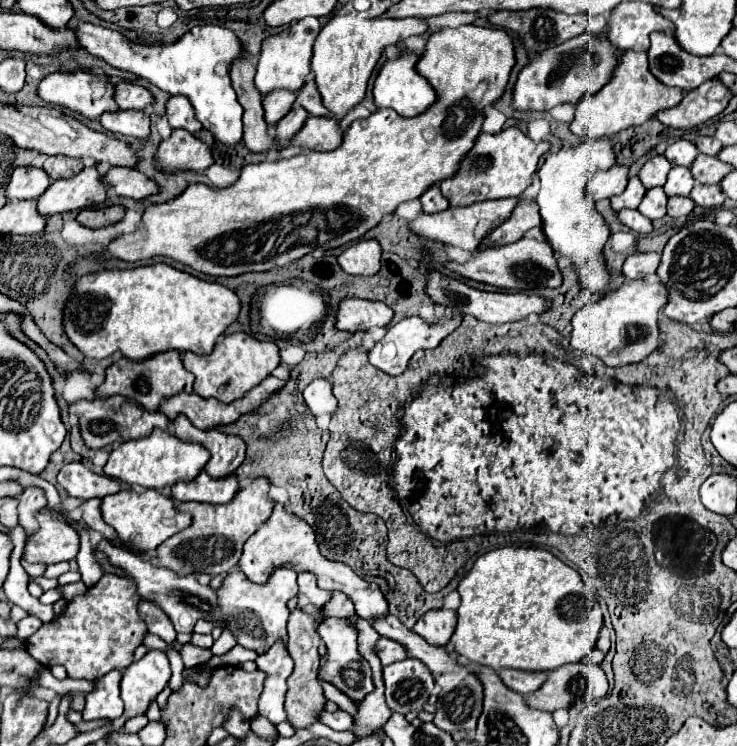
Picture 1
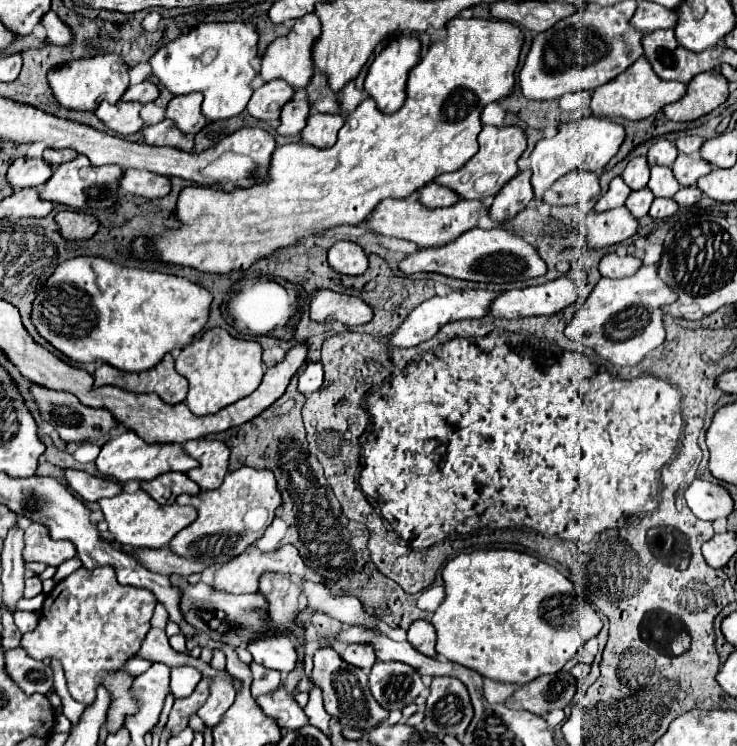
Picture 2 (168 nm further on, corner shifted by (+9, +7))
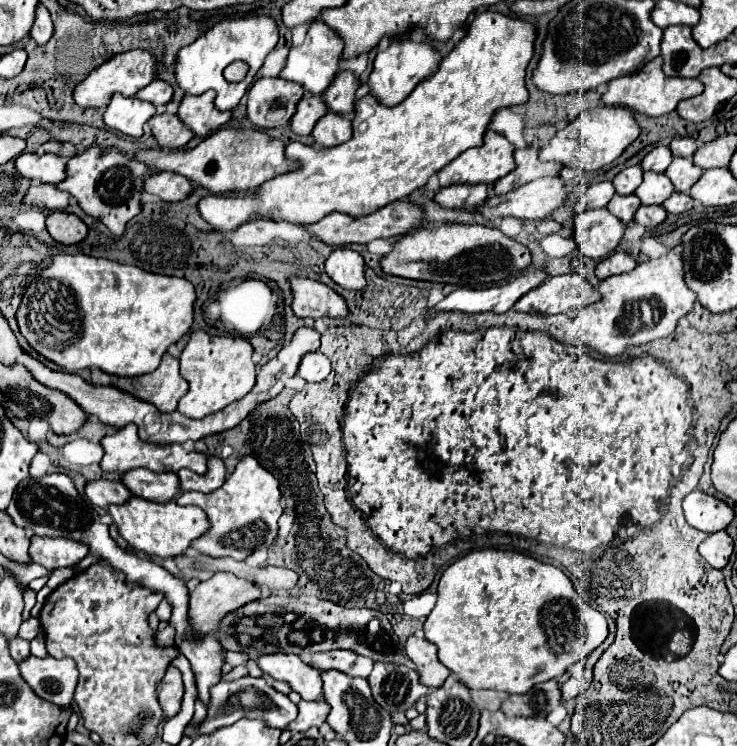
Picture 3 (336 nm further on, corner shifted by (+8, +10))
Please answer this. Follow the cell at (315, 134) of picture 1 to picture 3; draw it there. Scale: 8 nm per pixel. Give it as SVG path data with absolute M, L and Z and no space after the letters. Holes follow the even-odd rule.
M328 112L324 114L324 118L320 118L312 130L312 138L316 140L316 144L324 146L324 148L332 148L338 146L342 142L346 142L352 136L352 122L346 116Z

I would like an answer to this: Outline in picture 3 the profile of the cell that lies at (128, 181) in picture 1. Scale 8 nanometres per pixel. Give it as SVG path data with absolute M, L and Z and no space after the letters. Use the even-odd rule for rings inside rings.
M154 172L144 178L144 190L162 198L164 202L184 200L184 196L192 192L192 188L194 184L188 178L176 176L172 172Z

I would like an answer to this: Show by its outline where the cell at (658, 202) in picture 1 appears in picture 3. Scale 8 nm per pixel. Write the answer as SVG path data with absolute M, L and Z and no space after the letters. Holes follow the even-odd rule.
M616 194L616 196L610 200L610 204L608 204L608 208L610 208L620 220L624 220L626 224L634 218L638 206L640 206L640 198L634 196L634 194L628 194L628 196Z

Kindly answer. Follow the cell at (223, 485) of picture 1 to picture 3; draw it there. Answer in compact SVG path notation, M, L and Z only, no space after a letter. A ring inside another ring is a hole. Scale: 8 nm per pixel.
M138 468L138 470L126 472L122 476L122 482L132 494L160 504L170 502L180 494L180 480L174 472L156 474L156 472Z

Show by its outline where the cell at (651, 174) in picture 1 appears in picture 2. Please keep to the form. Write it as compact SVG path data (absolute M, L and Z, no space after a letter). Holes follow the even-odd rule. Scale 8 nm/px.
M635 157L627 163L625 171L621 173L623 181L633 189L633 191L639 191L647 185L647 179L649 179L649 165L647 165L647 159L645 157Z

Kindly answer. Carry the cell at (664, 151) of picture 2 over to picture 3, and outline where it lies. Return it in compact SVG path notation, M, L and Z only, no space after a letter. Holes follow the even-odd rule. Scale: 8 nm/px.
M656 146L652 148L644 160L642 160L642 168L644 170L654 170L654 172L664 172L668 168L668 164L672 162L672 150L668 146Z

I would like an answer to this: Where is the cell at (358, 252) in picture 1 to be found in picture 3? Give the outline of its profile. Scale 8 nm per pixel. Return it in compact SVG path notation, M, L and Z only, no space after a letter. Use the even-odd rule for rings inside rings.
M336 248L326 260L326 274L348 290L360 290L366 286L364 258L350 248Z

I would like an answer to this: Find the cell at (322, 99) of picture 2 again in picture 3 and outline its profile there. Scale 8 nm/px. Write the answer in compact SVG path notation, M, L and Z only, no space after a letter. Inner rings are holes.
M340 70L330 86L324 90L322 98L326 106L336 114L354 112L354 92L360 86L358 78L350 70Z

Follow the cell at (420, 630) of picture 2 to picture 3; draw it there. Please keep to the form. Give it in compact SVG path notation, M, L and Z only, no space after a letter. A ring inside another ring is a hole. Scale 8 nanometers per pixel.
M412 634L406 640L404 646L408 658L416 664L416 670L420 672L420 680L430 686L430 688L438 688L444 684L444 680L448 678L450 670L440 664L438 656L436 656L436 646L430 644L424 636L420 634Z

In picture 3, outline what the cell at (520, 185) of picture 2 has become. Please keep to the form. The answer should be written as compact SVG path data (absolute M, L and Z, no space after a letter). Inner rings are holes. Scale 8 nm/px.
M536 148L516 150L514 158L516 158L516 168L494 184L494 192L498 196L512 192L512 190L524 186L526 182L532 182L546 174L560 174L560 168L562 168L556 162L540 162Z

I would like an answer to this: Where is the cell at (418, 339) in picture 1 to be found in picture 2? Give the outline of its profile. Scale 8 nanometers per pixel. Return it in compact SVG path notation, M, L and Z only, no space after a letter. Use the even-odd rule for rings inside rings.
M465 289L465 291L451 291L445 297L433 297L427 299L425 303L421 303L419 307L415 307L407 319L403 321L403 325L389 337L389 343L395 347L415 347L423 341L429 341L439 327L443 327L445 323L457 321L457 319L473 319L473 317L485 317L489 315L491 303L493 299L497 299L499 293L497 291L481 291L481 289Z

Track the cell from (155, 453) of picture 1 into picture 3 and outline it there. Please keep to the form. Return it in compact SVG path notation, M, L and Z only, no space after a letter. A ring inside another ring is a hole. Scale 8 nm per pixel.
M128 424L124 428L120 428L116 434L112 436L104 436L102 438L102 448L104 448L104 458L100 462L100 468L104 472L118 472L118 474L126 474L134 468L148 468L152 472L178 472L182 468L190 468L198 474L206 472L206 456L200 452L188 452L182 446L158 446L158 444L148 444L142 442L138 438L138 426L136 424Z

